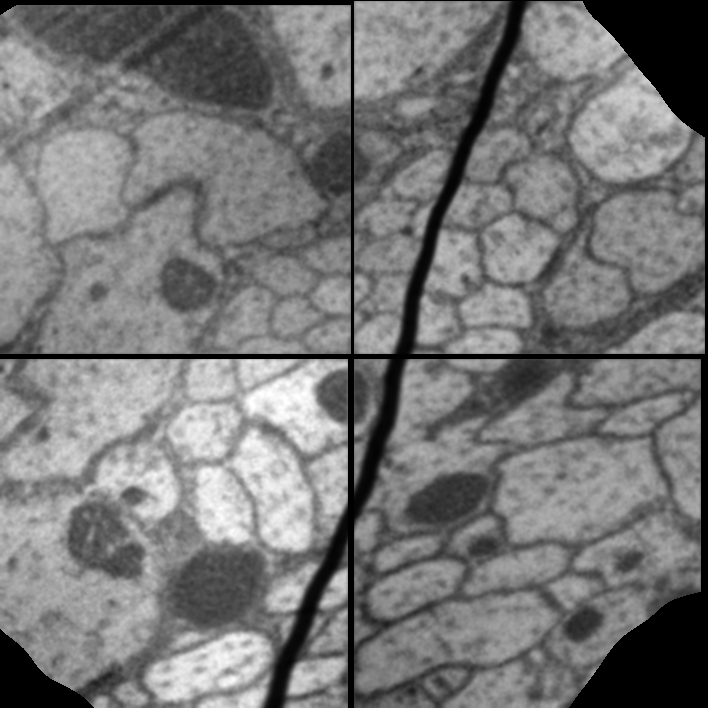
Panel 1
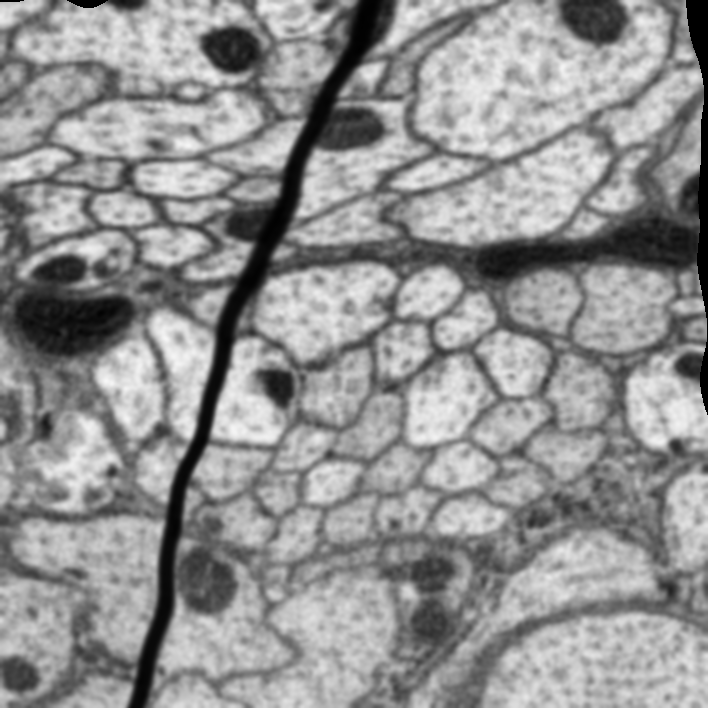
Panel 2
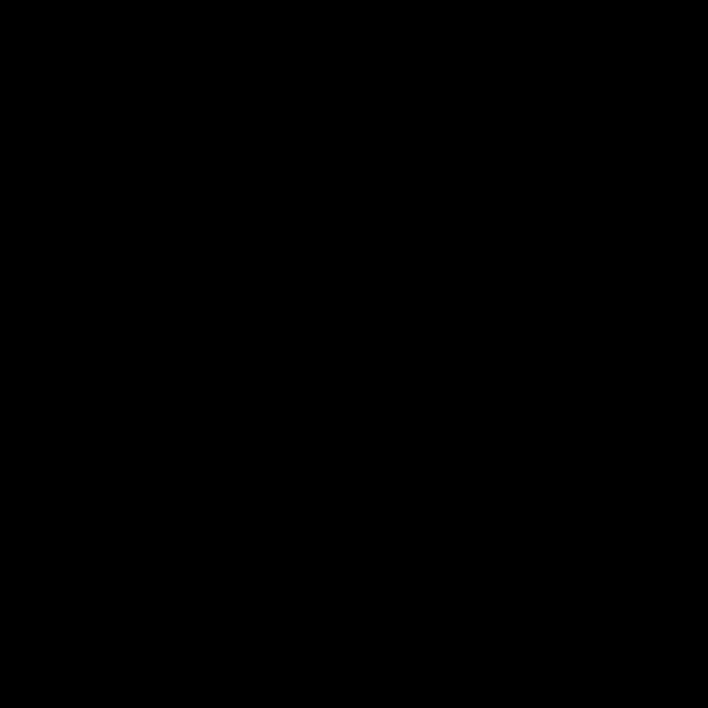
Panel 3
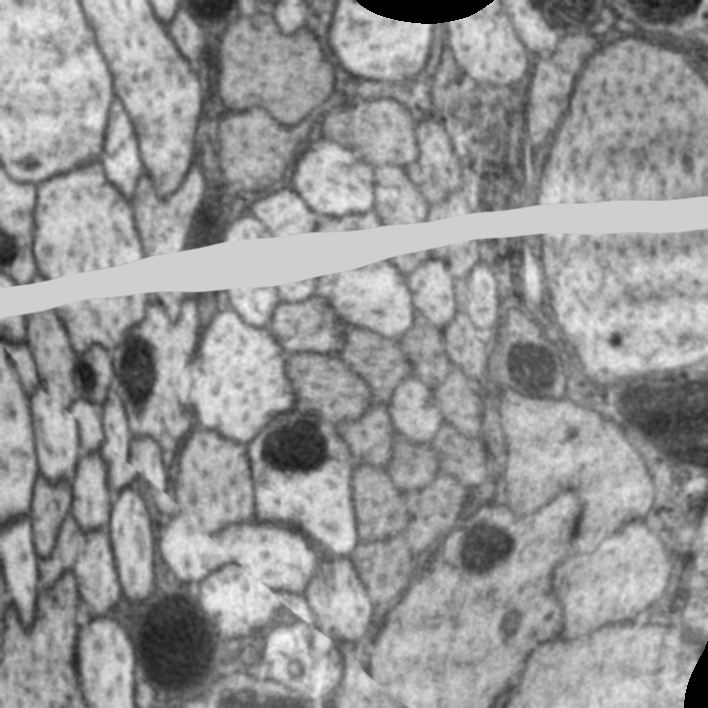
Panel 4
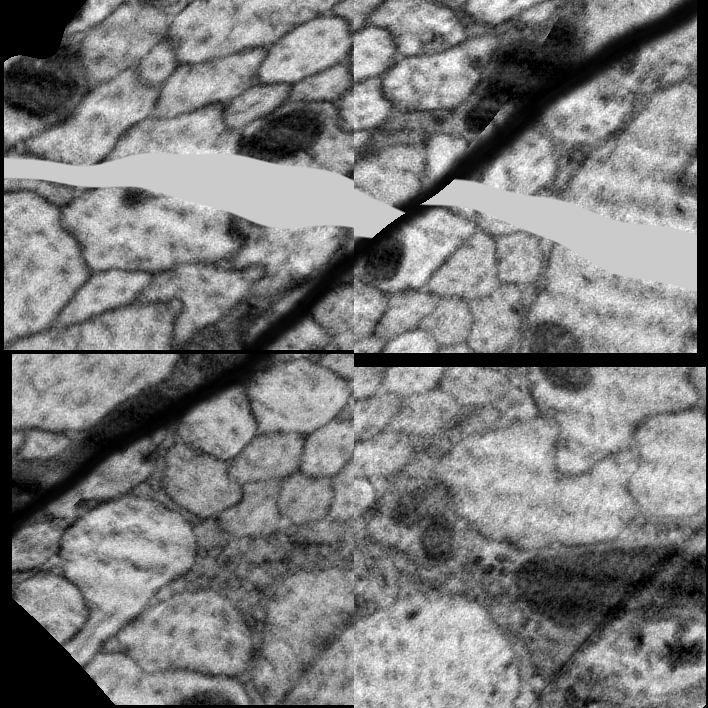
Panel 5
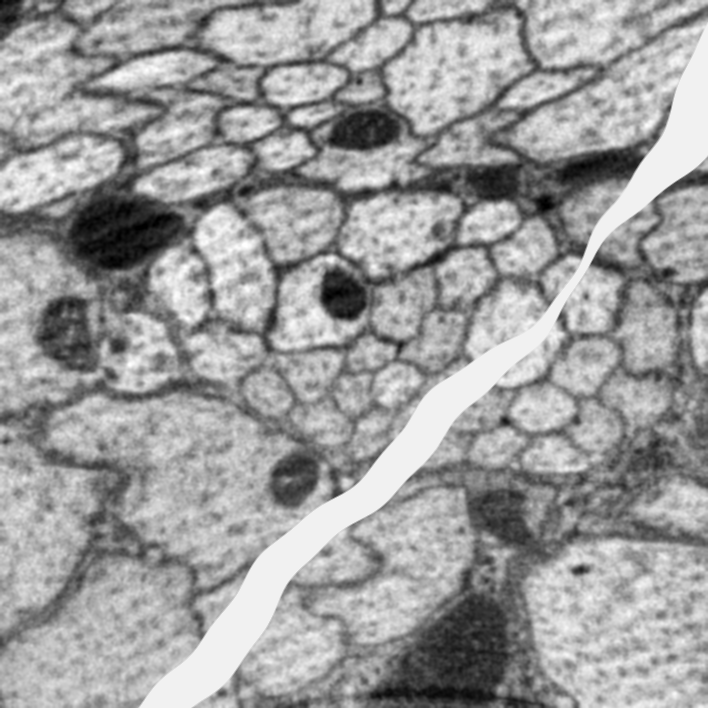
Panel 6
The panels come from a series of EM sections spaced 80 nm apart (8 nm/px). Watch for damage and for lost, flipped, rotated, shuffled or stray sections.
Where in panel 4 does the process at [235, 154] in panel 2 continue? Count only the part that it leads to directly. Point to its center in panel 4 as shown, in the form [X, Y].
[47, 336]

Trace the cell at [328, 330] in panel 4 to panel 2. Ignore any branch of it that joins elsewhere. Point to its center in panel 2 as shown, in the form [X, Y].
[401, 348]

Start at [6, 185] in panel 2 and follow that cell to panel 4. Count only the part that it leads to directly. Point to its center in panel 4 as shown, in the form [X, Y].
[15, 542]

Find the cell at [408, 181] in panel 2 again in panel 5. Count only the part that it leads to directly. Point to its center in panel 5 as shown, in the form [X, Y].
[104, 290]

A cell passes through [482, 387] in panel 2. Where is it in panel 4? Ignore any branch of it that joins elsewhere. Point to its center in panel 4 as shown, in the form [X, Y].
[370, 295]

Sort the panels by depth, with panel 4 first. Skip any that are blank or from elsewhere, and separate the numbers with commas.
4, 1, 6, 5, 2

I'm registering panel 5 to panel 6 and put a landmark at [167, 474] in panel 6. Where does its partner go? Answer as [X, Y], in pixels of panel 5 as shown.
[655, 206]

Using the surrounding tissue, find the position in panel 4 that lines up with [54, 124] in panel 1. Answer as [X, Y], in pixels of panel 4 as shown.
[680, 567]

